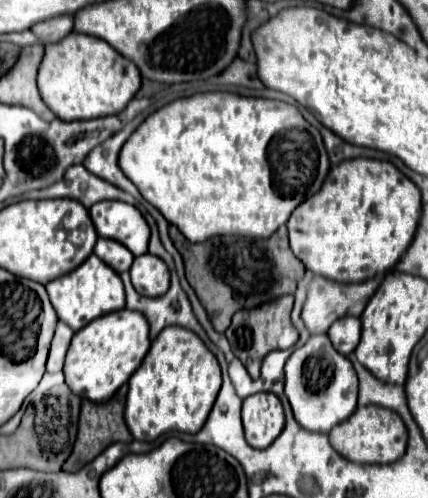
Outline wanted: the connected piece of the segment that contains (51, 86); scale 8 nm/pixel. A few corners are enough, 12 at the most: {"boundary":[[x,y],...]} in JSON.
{"boundary":[[106,41],[46,45],[36,83],[62,121],[120,113],[140,71]]}

